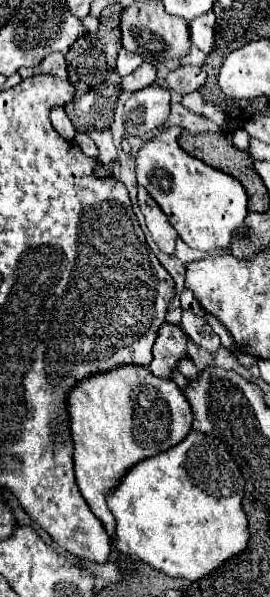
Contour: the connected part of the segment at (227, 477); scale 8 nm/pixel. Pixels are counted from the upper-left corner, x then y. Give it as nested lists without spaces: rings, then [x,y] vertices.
[[[190,431],[186,439],[172,449],[136,463],[136,467],[124,475],[120,487],[108,497],[108,507],[116,519],[116,549],[170,577],[200,581],[214,573],[224,561],[246,549],[250,533],[242,499],[244,477],[224,443],[206,433]]]

